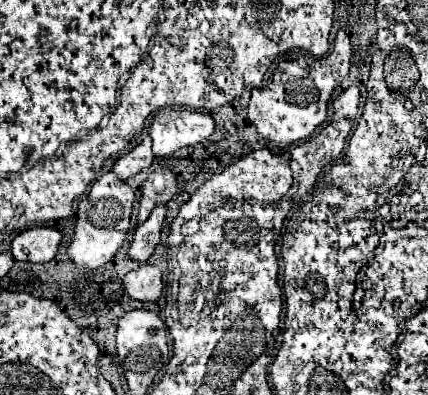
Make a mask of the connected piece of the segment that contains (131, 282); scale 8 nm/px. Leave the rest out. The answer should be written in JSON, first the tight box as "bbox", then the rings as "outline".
{"bbox":[124,264,162,302],"outline":[[[140,264],[124,276],[124,290],[138,302],[154,302],[162,294],[162,272],[152,264]]]}

